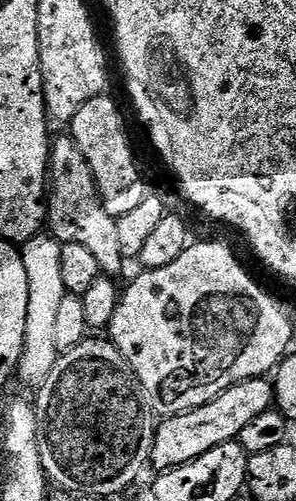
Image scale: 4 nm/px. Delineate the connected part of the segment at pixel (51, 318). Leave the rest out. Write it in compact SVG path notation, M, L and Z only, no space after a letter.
M44 231L22 245L20 258L26 269L26 279L30 283L30 307L26 307L26 335L18 366L18 377L20 373L20 381L24 385L44 385L46 379L50 379L50 371L54 371L56 360L62 356L54 344L58 306L66 296L62 287L61 248L61 242Z

